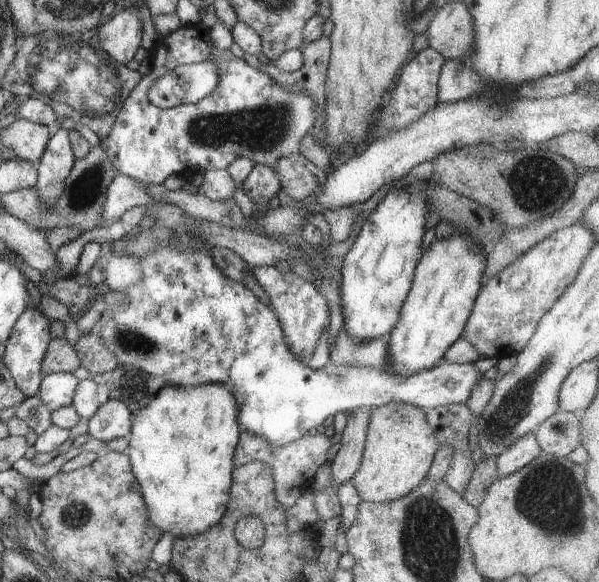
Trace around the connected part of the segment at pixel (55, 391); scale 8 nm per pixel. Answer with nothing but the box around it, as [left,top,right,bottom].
[37,372,80,413]

